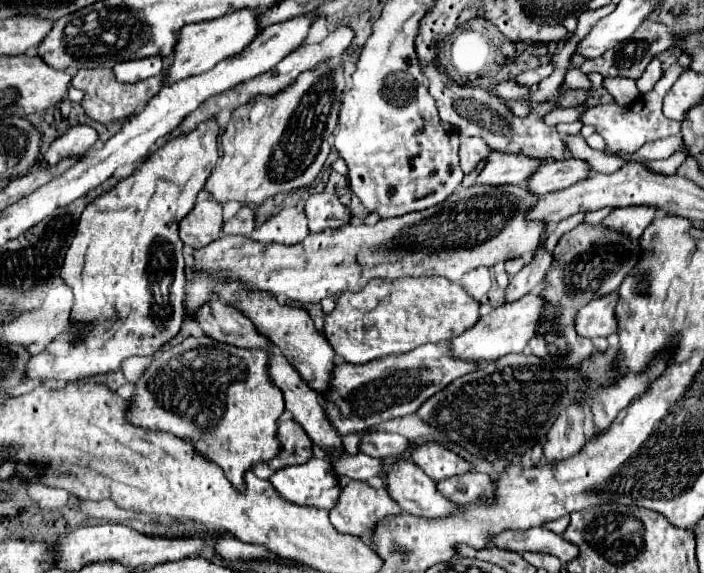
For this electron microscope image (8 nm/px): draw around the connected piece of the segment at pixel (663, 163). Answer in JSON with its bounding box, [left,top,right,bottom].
[641,148,687,176]

